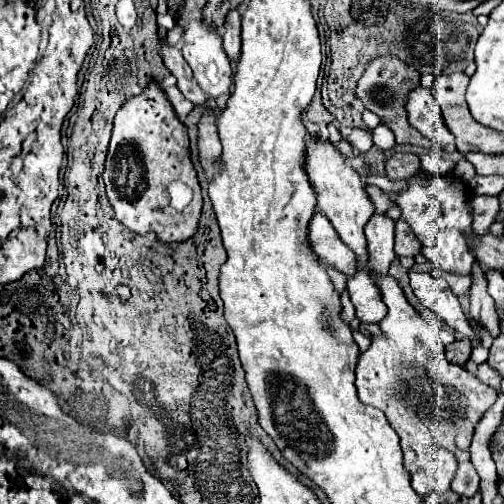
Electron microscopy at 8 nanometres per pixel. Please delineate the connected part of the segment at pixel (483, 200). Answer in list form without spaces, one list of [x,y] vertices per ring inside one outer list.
[[[475,195],[471,207],[473,207],[473,231],[481,237],[489,233],[489,227],[499,213],[499,199],[495,195]]]

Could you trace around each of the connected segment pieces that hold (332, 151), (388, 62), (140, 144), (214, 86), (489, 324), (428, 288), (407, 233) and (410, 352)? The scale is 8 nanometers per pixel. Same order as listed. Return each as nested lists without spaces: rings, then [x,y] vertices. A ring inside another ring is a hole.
[[[309,135],[309,151],[307,151],[305,169],[317,191],[317,207],[331,221],[341,241],[347,243],[347,247],[355,253],[357,269],[367,269],[369,255],[367,255],[367,241],[365,241],[363,227],[367,225],[375,209],[371,205],[371,199],[365,191],[365,185],[359,173],[349,163],[345,163],[345,157],[331,143],[327,143],[325,139],[313,139],[311,135]]]
[[[379,57],[375,61],[369,63],[369,67],[365,69],[363,77],[359,79],[357,83],[357,97],[363,99],[365,107],[373,113],[377,113],[381,117],[381,123],[387,125],[393,133],[395,133],[395,139],[397,143],[415,143],[419,147],[425,147],[425,149],[431,149],[431,141],[423,135],[419,135],[419,131],[415,131],[409,121],[407,121],[407,111],[405,111],[405,101],[407,101],[407,95],[411,89],[415,89],[419,85],[419,73],[405,65],[403,61],[395,59],[395,57]]]
[[[155,81],[139,95],[129,97],[115,115],[105,163],[105,185],[117,219],[131,231],[145,233],[147,229],[153,229],[157,239],[165,243],[185,241],[197,231],[203,199],[189,157],[187,129]],[[171,181],[183,181],[193,191],[193,199],[183,211],[175,211],[169,205],[167,185]]]
[[[197,17],[193,19],[187,27],[185,27],[185,33],[183,33],[183,57],[185,61],[189,63],[189,67],[193,69],[193,77],[197,79],[197,83],[201,85],[201,89],[217,99],[221,93],[225,93],[231,85],[231,63],[221,47],[221,35],[219,35],[219,29],[207,25],[203,21],[203,17]]]
[[[475,261],[475,271],[471,273],[471,319],[485,325],[493,335],[499,333],[499,317],[495,313],[495,303],[487,293],[487,277],[479,261]]]
[[[409,271],[409,277],[411,277],[411,289],[413,289],[415,297],[427,309],[431,309],[435,315],[443,317],[451,329],[455,329],[463,337],[471,339],[471,343],[481,341],[477,329],[471,325],[467,315],[463,313],[459,299],[453,295],[453,291],[445,279],[435,279],[431,273],[415,273],[415,271]]]
[[[401,217],[395,221],[395,253],[399,257],[415,257],[421,251],[419,241],[415,239],[411,227]]]
[[[371,273],[371,277],[381,287],[381,299],[387,305],[387,315],[379,323],[381,335],[375,335],[369,349],[359,355],[357,381],[355,381],[357,391],[359,391],[359,399],[385,413],[389,425],[401,437],[403,453],[411,451],[411,437],[419,437],[419,435],[427,435],[433,443],[439,443],[441,447],[453,451],[457,455],[457,461],[459,461],[459,471],[457,471],[457,479],[453,481],[451,489],[457,495],[473,497],[479,491],[479,475],[477,475],[477,471],[471,463],[469,447],[471,447],[471,439],[473,439],[473,433],[475,433],[475,425],[481,421],[485,411],[491,409],[491,405],[497,401],[499,391],[481,383],[467,369],[457,367],[457,365],[447,361],[445,345],[441,341],[437,341],[439,337],[437,337],[435,329],[409,305],[409,301],[405,299],[405,295],[403,295],[395,277],[377,275],[377,273]]]

